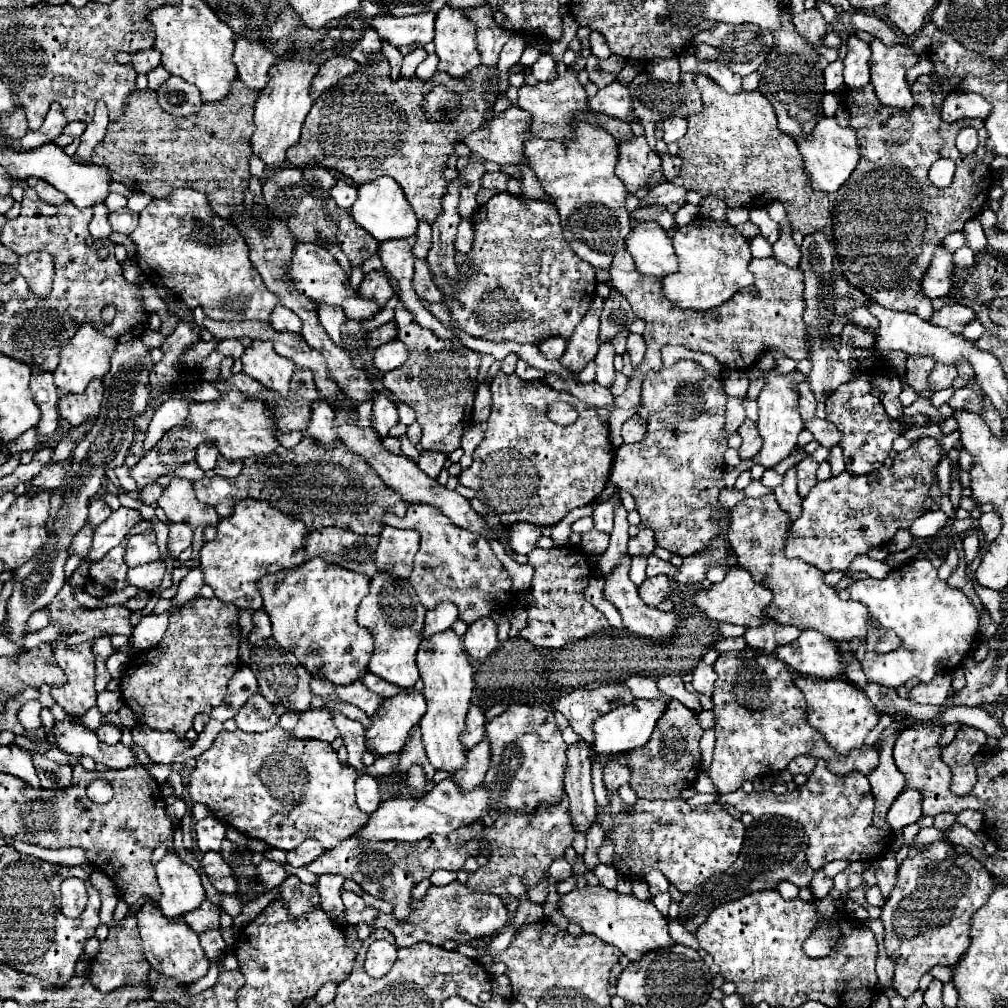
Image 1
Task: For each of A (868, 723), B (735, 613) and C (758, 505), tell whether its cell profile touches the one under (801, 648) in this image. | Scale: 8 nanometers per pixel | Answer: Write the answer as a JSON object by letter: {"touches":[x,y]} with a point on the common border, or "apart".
{"A":{"touches":[819,677]},"B":"apart","C":{"touches":[821,633]}}

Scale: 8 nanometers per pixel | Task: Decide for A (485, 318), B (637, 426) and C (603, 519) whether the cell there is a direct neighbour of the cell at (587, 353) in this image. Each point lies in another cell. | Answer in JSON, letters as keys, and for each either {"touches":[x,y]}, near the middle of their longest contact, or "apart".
{"A":{"touches":[582,317]},"B":"apart","C":"apart"}

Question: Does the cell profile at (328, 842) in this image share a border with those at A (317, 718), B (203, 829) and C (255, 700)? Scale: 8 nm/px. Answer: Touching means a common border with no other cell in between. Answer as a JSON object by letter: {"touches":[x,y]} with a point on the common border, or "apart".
{"A":{"touches":[308,738]},"B":{"touches":[219,820]},"C":{"touches":[256,732]}}

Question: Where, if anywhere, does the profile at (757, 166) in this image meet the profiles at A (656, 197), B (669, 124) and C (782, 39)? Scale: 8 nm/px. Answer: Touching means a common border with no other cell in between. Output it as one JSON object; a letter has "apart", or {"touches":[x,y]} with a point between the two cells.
{"A":{"touches":[679,185]},"B":{"touches":[685,132]},"C":{"touches":[776,116]}}

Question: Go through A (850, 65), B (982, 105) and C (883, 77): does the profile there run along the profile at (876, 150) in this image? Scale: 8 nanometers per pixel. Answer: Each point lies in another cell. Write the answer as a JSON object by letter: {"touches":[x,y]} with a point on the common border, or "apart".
{"A":{"touches":[860,89]},"B":{"touches":[957,120]},"C":{"touches":[892,108]}}

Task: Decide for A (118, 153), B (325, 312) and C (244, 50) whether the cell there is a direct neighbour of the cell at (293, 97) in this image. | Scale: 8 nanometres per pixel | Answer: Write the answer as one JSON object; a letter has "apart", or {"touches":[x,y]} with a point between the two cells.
{"A":{"touches":[254,124]},"B":"apart","C":{"touches":[269,75]}}

